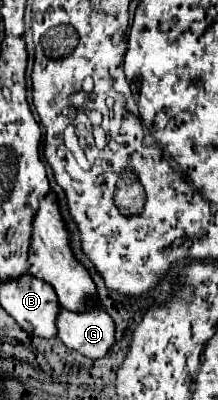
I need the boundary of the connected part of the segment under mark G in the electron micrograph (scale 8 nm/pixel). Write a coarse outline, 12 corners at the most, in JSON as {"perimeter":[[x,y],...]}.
{"perimeter":[[60,309],[58,339],[88,359],[114,347],[104,309]]}

